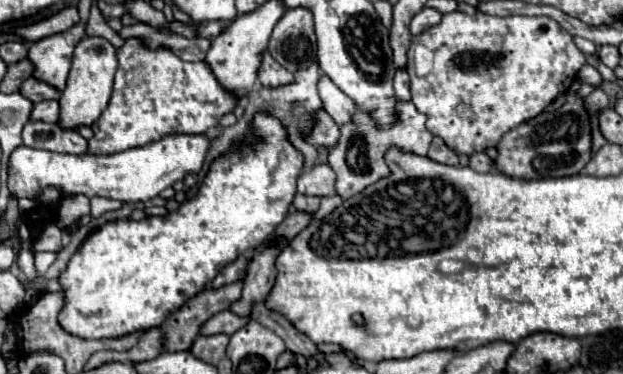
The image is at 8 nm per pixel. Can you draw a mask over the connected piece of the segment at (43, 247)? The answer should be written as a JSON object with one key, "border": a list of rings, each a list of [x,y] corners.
{"border":[[[51,223],[35,241],[35,251],[61,251],[61,249],[63,249],[63,231]]]}

